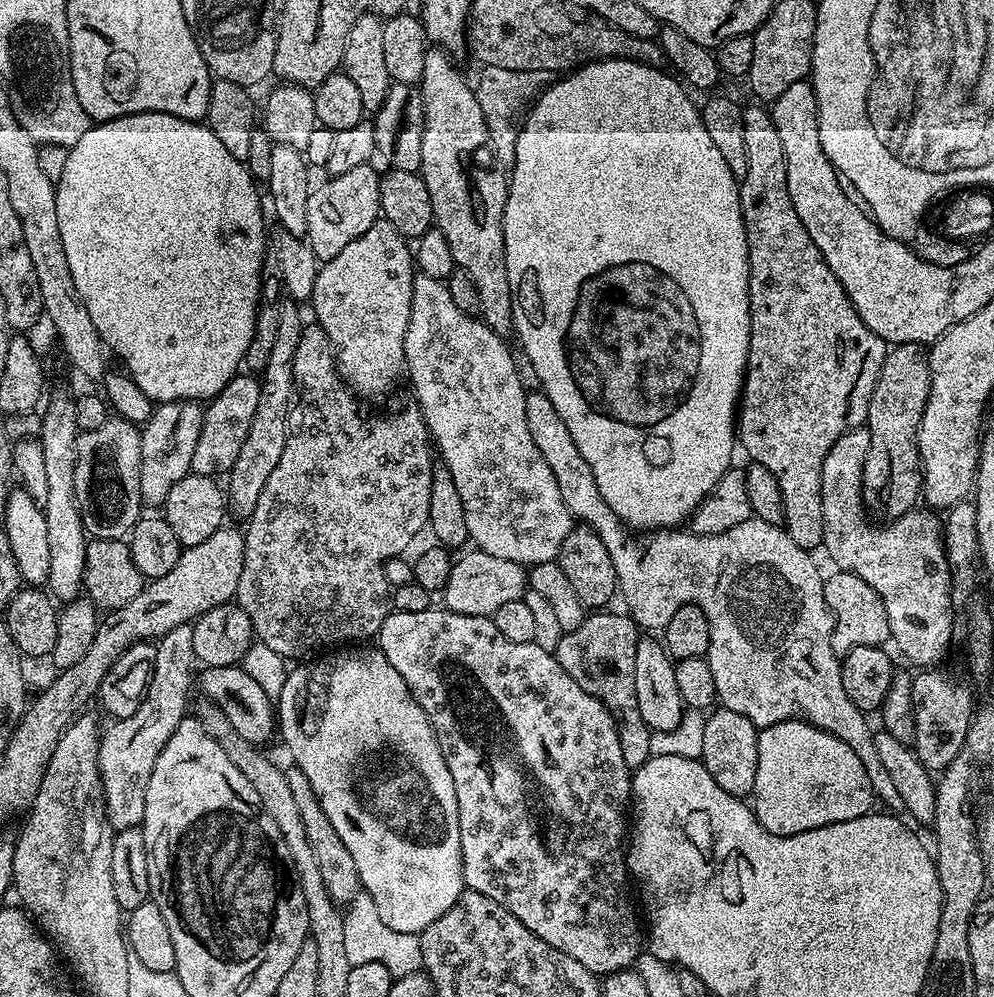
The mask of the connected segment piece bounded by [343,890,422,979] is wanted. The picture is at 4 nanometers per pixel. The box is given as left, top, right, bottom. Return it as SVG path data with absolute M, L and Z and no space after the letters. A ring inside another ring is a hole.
M361 890L345 907L343 929L345 931L345 951L354 965L369 962L381 962L395 979L409 976L422 968L422 946L419 935L415 932L391 930L378 917L373 899L368 892Z

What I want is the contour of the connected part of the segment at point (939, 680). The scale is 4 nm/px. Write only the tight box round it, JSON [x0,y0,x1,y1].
[912,666,974,774]

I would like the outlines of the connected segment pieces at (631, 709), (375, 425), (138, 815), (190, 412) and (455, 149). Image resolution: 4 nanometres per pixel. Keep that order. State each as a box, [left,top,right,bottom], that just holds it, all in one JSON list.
[[554,610,653,770],[234,322,434,662],[98,623,193,831],[139,401,203,507],[418,46,514,338]]

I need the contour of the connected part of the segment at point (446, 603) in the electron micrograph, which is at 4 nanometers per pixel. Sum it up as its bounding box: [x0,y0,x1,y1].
[442,550,528,618]

